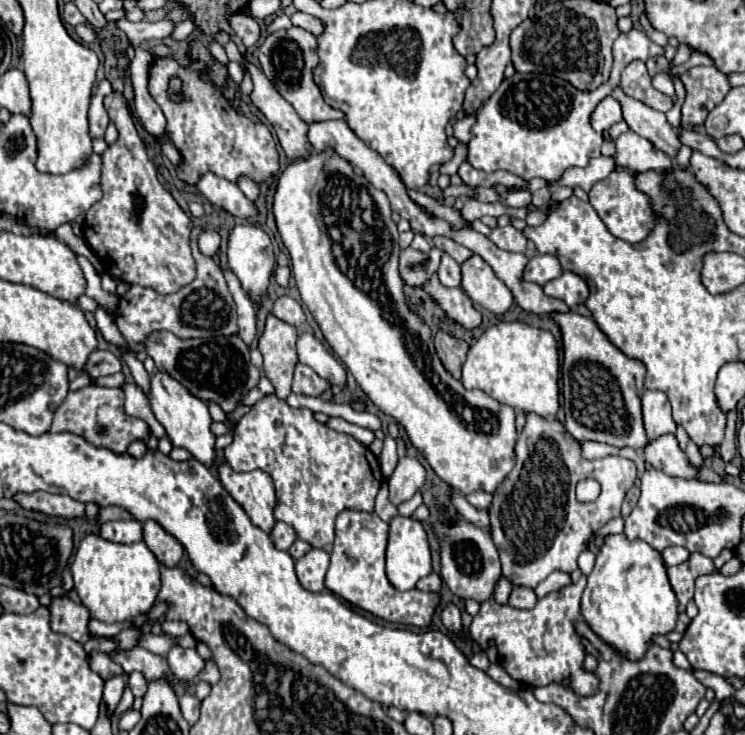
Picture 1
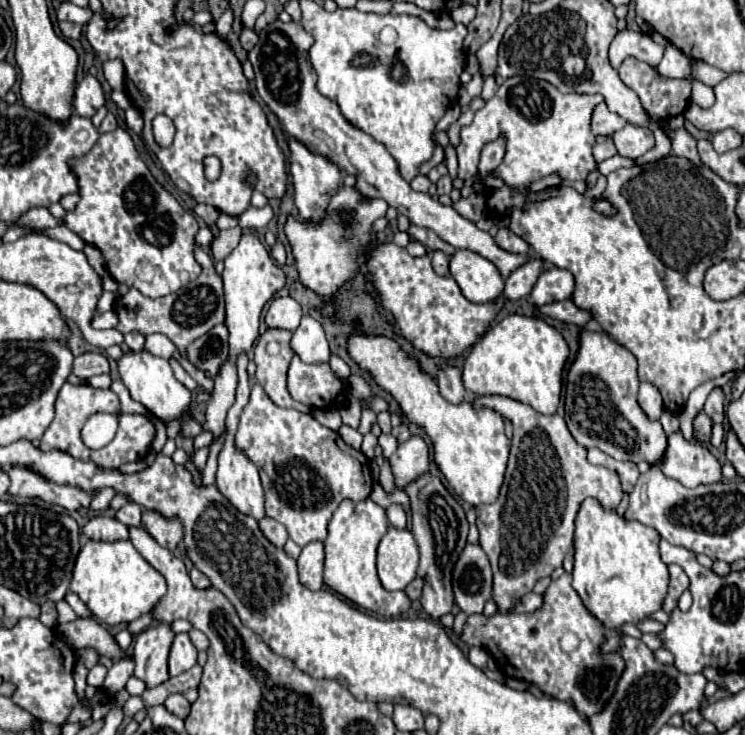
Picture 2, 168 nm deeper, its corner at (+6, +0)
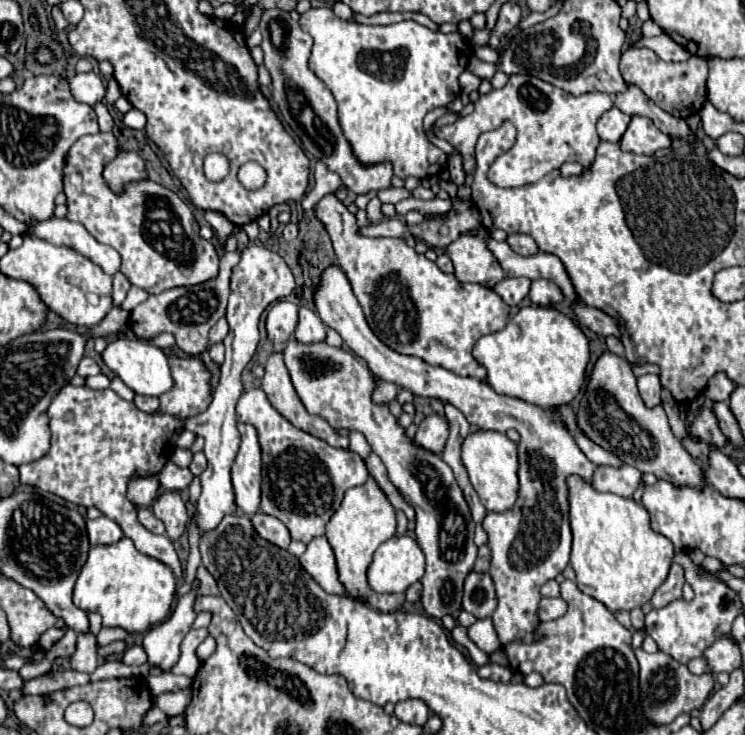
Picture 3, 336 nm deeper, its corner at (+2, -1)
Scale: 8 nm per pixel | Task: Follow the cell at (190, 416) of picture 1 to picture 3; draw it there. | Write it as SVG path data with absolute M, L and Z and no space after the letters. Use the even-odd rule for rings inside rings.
M118 335L102 351L102 361L108 365L108 369L112 373L116 373L138 395L158 397L174 385L172 375L170 375L170 367L166 363L166 353L156 345L150 345L150 343L144 343L144 341L126 337L126 335Z

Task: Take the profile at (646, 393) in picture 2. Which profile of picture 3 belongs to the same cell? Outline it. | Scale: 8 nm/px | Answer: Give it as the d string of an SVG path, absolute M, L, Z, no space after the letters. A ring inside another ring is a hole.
M640 375L638 377L638 391L646 407L656 407L660 405L660 379L656 375Z

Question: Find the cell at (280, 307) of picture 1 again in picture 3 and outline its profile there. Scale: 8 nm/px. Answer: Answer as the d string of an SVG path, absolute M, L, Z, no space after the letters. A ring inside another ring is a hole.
M278 301L266 315L266 333L272 343L286 343L294 335L298 323L298 305L292 301Z

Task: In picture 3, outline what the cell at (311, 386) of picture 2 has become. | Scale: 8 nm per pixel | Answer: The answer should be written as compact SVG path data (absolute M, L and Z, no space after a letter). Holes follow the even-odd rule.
M290 337L282 347L282 355L294 389L308 413L326 419L336 429L344 427L364 433L372 452L386 463L390 481L398 487L404 501L416 509L416 539L426 557L426 573L422 577L424 611L436 619L444 615L456 619L462 609L464 579L474 569L478 547L474 543L474 521L452 469L440 455L406 437L404 427L398 425L386 403L378 405L372 401L376 379L354 353L342 347L330 347L324 341L304 345L296 337Z

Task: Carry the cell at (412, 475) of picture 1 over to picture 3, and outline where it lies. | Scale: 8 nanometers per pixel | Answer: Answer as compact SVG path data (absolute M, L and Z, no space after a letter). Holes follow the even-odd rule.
M434 413L434 415L428 415L420 423L414 443L426 447L428 451L440 453L442 447L446 445L446 439L448 439L448 419L446 419L446 415Z

